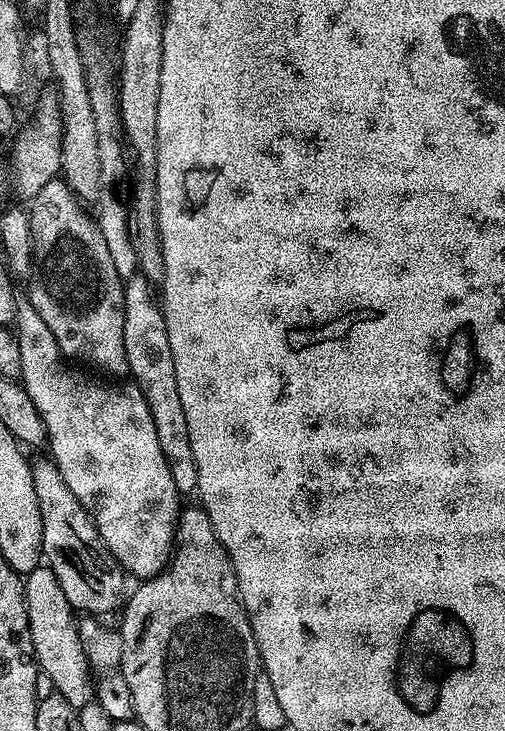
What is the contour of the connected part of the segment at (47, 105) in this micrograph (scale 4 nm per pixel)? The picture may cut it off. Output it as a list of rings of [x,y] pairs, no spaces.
[[[49,90],[37,98],[32,117],[25,122],[24,129],[20,128],[10,140],[12,149],[8,152],[8,192],[14,199],[31,202],[38,190],[46,186],[46,182],[61,175],[63,133],[60,95],[55,90]]]

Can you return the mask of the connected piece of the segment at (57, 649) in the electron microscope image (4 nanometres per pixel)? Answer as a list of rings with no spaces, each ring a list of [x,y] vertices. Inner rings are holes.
[[[39,566],[27,574],[24,580],[24,601],[28,607],[32,653],[36,655],[43,679],[45,676],[56,687],[53,688],[55,695],[66,698],[72,708],[78,710],[86,706],[94,698],[94,676],[79,640],[78,620],[74,609],[66,602],[62,586],[58,586],[58,578],[51,568]]]

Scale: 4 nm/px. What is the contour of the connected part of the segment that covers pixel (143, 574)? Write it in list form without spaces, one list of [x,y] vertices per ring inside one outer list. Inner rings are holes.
[[[17,291],[14,298],[14,310],[16,311],[16,322],[14,331],[16,333],[16,341],[18,342],[18,351],[22,354],[22,370],[20,371],[19,381],[24,385],[26,394],[30,396],[34,406],[42,422],[44,423],[44,434],[46,437],[46,448],[50,453],[50,458],[58,466],[58,470],[62,474],[62,478],[66,482],[66,486],[70,486],[70,490],[74,490],[74,498],[78,498],[78,502],[92,515],[92,520],[96,523],[98,534],[102,538],[102,542],[108,547],[108,553],[116,559],[121,568],[129,577],[140,576],[136,578],[147,578],[156,575],[157,572],[163,572],[168,567],[169,559],[174,551],[174,541],[176,539],[176,522],[178,513],[181,511],[182,500],[181,493],[176,491],[174,486],[174,478],[170,478],[170,466],[166,466],[166,458],[162,454],[162,446],[158,446],[158,434],[154,430],[154,418],[150,418],[150,406],[146,406],[146,398],[142,398],[142,390],[134,382],[120,382],[115,388],[115,383],[104,382],[108,384],[91,384],[84,376],[75,376],[72,372],[64,369],[66,365],[65,357],[60,355],[60,347],[58,342],[54,342],[54,334],[50,334],[50,330],[46,327],[46,322],[42,322],[42,318],[38,318],[38,312],[34,310],[34,306],[28,300],[27,291]]]

